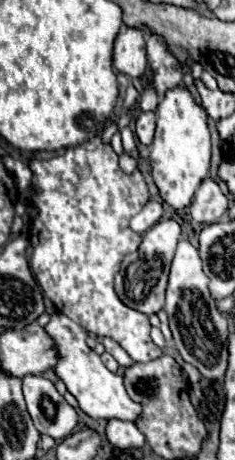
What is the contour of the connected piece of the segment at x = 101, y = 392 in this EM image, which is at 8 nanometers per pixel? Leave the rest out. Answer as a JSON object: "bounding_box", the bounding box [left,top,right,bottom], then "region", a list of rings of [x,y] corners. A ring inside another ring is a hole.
{"bounding_box":[46,313,142,423],"region":[[[54,313],[50,317],[50,323],[46,325],[46,333],[56,341],[56,347],[60,353],[60,361],[56,363],[54,371],[66,383],[68,391],[78,399],[80,409],[92,419],[106,419],[106,421],[124,419],[124,421],[136,423],[138,415],[142,413],[142,405],[134,403],[134,399],[126,395],[122,375],[108,371],[101,358],[86,345],[88,333],[78,323],[74,323],[62,313]]]}

